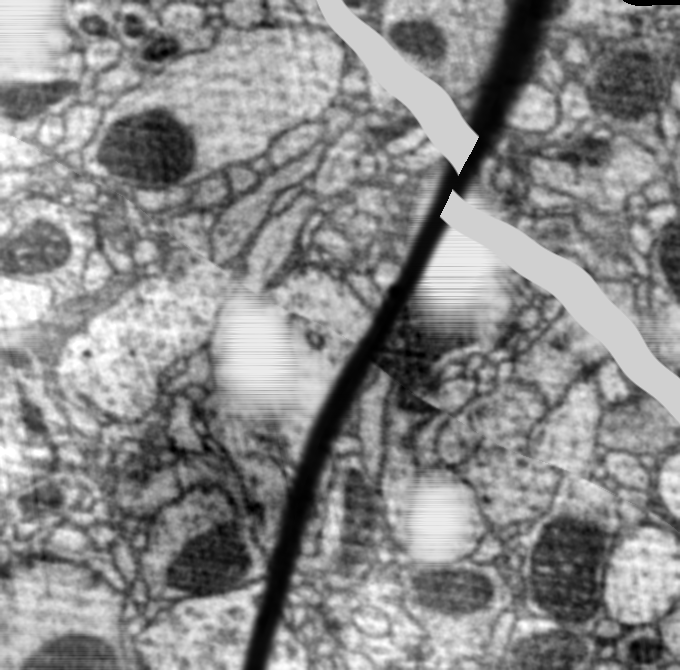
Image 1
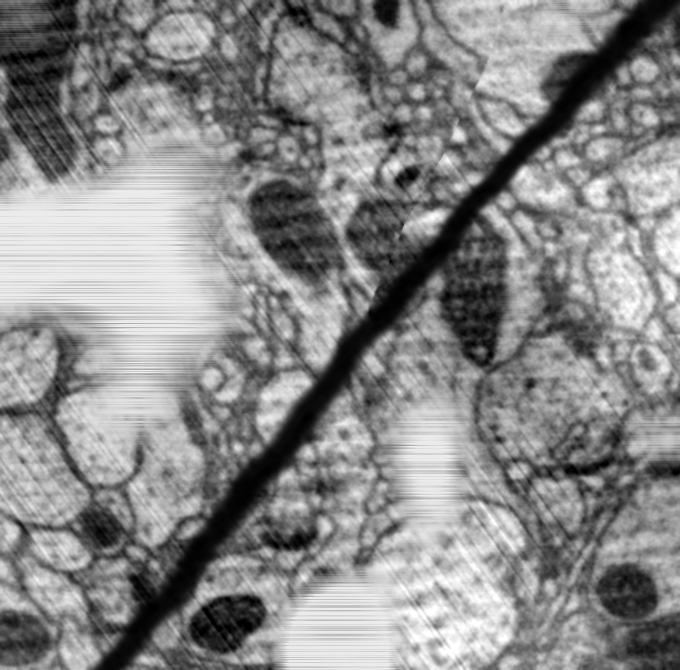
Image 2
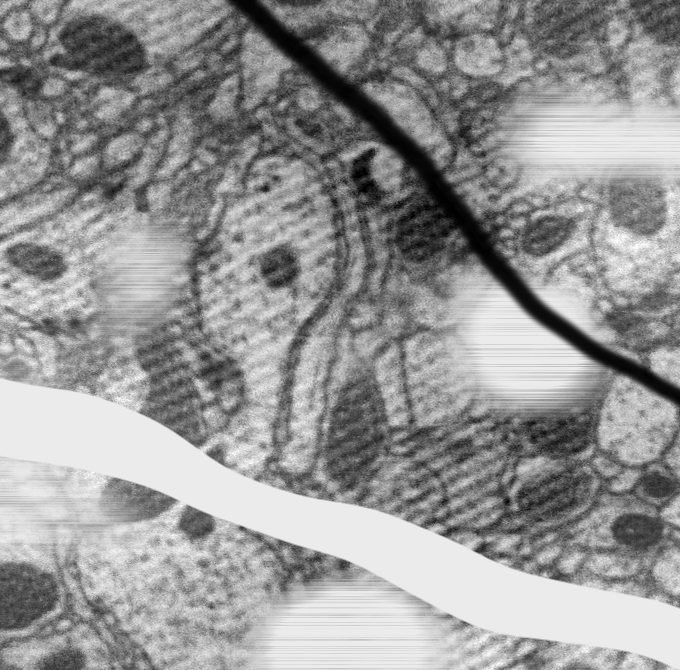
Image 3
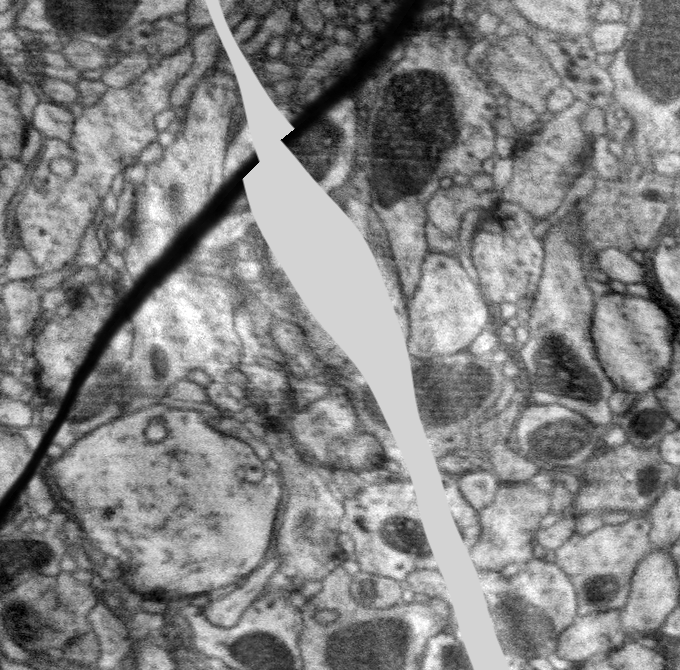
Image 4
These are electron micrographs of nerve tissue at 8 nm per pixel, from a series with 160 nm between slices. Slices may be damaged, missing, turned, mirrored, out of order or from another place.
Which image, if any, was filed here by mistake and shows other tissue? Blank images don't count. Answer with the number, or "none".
none

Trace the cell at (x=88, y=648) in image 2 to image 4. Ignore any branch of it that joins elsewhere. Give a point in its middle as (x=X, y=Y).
(x=657, y=587)

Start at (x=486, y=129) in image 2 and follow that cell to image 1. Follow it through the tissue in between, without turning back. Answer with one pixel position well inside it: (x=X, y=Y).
(x=114, y=361)

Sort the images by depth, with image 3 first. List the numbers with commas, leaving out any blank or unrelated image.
3, 1, 4, 2

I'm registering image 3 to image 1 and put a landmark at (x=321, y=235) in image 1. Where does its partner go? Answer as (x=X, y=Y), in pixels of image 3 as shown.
(x=277, y=112)

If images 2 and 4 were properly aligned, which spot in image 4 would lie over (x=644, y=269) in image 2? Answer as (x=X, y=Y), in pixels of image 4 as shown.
(x=32, y=199)

